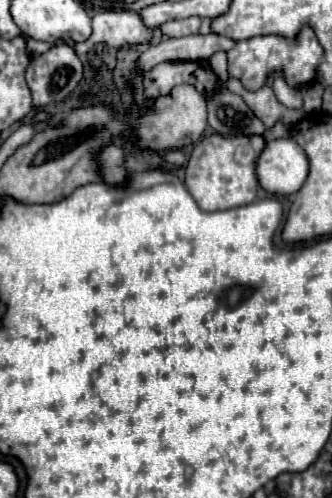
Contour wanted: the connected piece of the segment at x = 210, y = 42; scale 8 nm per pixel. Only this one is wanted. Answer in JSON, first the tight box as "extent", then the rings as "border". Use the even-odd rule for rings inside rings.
{"extent":[138,32,236,72],"border":[[[210,32],[208,36],[188,36],[188,38],[168,38],[160,44],[150,46],[138,62],[142,72],[150,70],[160,62],[174,62],[174,60],[208,60],[212,54],[224,50],[228,52],[236,40]]]}

